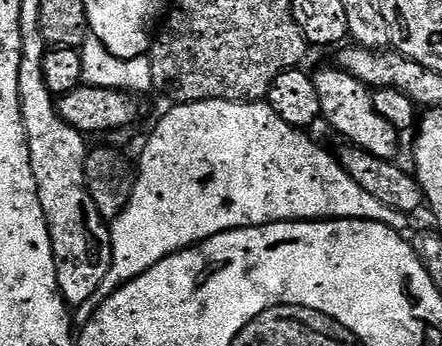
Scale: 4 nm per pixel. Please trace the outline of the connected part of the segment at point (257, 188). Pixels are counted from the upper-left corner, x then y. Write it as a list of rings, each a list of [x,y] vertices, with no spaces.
[[[205,99],[199,103],[179,103],[169,109],[171,111],[155,125],[154,132],[147,137],[146,144],[142,147],[142,160],[136,163],[136,178],[128,205],[119,213],[117,219],[109,224],[110,240],[112,241],[112,263],[104,281],[100,281],[100,289],[96,289],[96,293],[92,293],[92,297],[88,297],[88,301],[84,301],[84,305],[80,305],[76,309],[77,318],[78,315],[80,317],[79,320],[89,319],[94,314],[94,310],[112,292],[119,291],[125,283],[132,281],[140,273],[152,269],[152,265],[164,261],[164,257],[174,255],[177,251],[183,251],[185,247],[193,247],[194,244],[202,243],[205,239],[211,239],[213,235],[219,235],[225,231],[235,231],[241,227],[259,227],[265,223],[321,221],[323,219],[367,219],[395,229],[402,229],[402,226],[408,223],[407,216],[400,214],[396,209],[388,209],[388,205],[384,205],[384,201],[376,201],[376,197],[372,197],[372,193],[360,189],[360,185],[356,185],[356,181],[352,181],[352,177],[348,177],[348,173],[344,173],[344,169],[339,165],[337,158],[333,154],[329,155],[320,144],[313,143],[306,136],[309,134],[305,130],[288,125],[288,121],[280,121],[280,117],[276,117],[276,113],[271,109],[270,104],[265,101],[233,103],[223,99]]]

